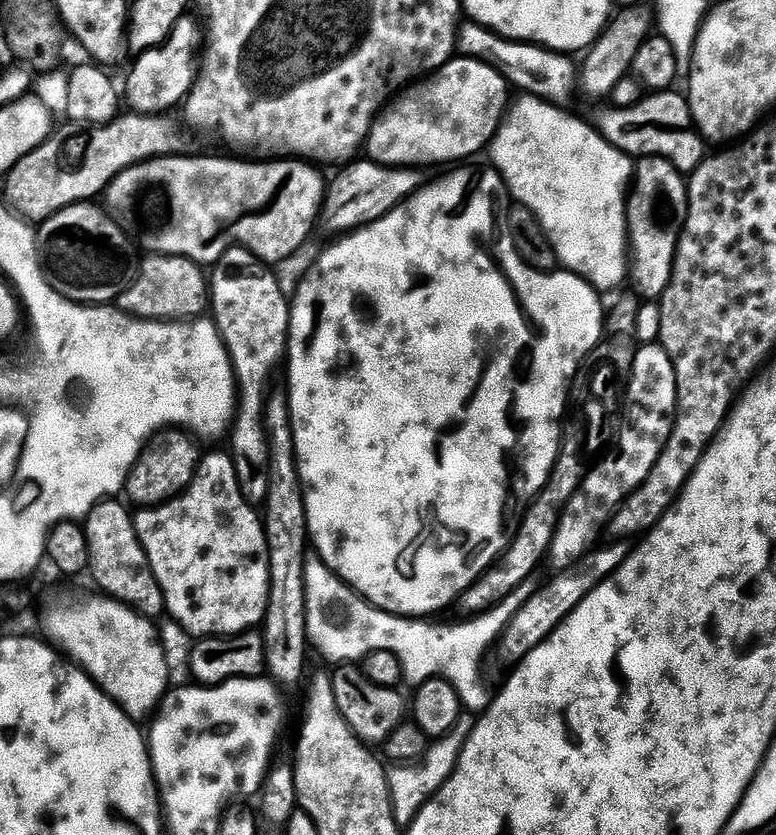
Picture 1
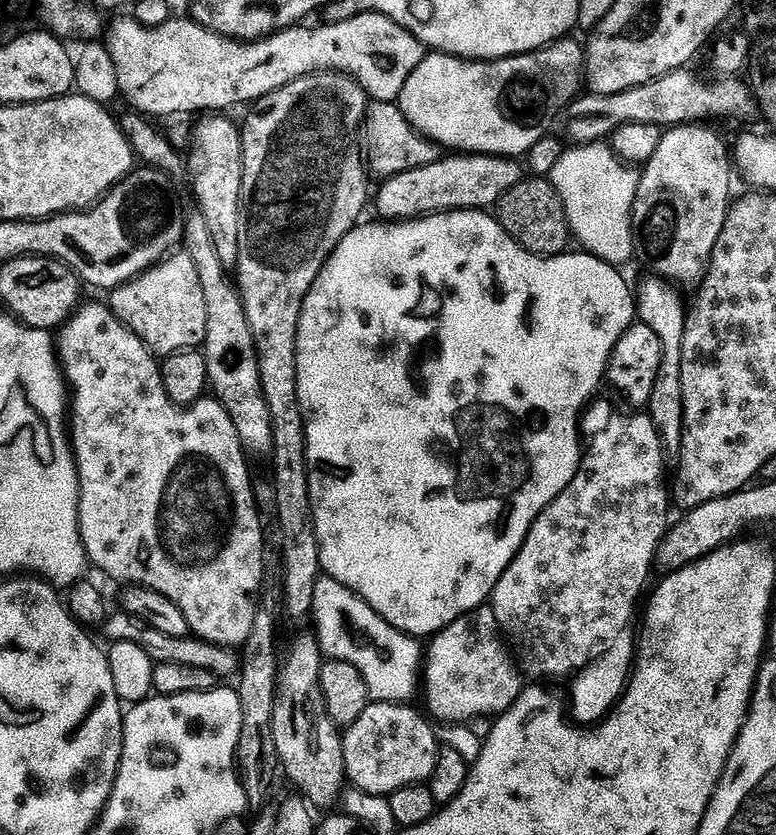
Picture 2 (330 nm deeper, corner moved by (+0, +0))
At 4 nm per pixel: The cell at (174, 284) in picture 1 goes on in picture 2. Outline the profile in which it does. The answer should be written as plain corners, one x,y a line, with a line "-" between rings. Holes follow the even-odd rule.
169,255
163,262
141,272
136,279
120,285
119,288
113,288
110,292
110,307
116,319
133,332
149,352
160,358
199,349
206,338
206,298
202,294
202,282
198,282
196,264
191,255
176,255

